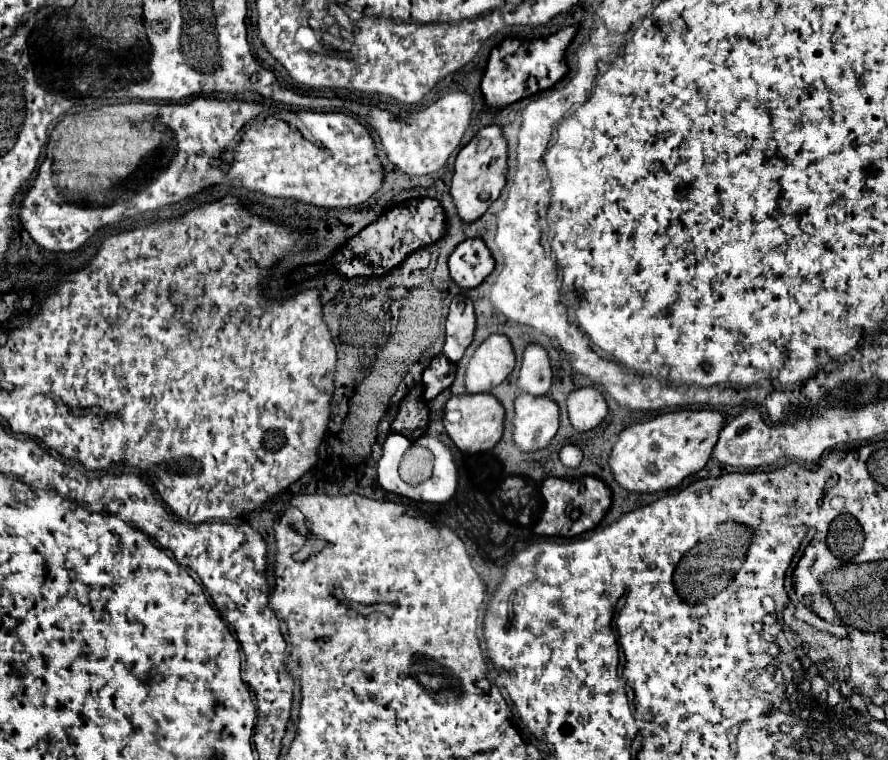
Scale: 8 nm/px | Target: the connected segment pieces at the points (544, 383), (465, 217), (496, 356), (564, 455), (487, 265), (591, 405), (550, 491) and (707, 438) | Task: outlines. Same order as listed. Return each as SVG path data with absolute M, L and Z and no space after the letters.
M529 344L523 354L517 386L531 396L545 396L551 386L551 366L547 352L539 344Z
M485 126L473 140L457 154L455 174L451 180L451 198L455 202L459 218L469 224L481 218L487 208L497 200L501 188L505 186L507 172L507 144L499 126Z
M501 334L489 336L475 350L467 372L465 388L467 392L489 392L493 386L501 384L515 366L515 354L509 340Z
M567 444L567 446L561 448L559 458L561 458L561 462L563 462L567 468L579 468L579 464L581 464L581 460L583 460L583 452L581 452L577 446Z
M481 238L461 242L449 256L449 274L461 288L479 286L493 270L495 262Z
M579 388L567 396L569 422L577 432L595 428L607 414L607 404L595 388Z
M583 476L581 480L563 480L563 478L545 478L541 482L541 496L543 496L543 512L539 522L533 526L533 532L539 536L563 536L573 538L583 532L593 530L605 512L611 506L611 492L609 488L593 476Z
M711 410L667 412L653 420L633 424L619 434L609 458L609 468L617 484L627 492L653 494L677 488L683 478L699 472L707 464L721 426L723 416Z

